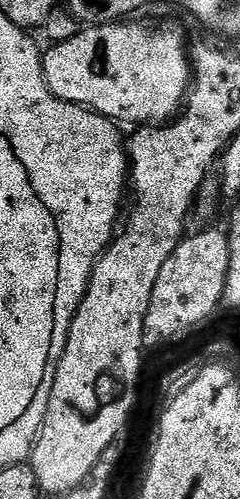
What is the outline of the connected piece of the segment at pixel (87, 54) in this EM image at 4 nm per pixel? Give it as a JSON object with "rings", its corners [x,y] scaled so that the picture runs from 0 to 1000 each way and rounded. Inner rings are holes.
{"rings":[[[558,42],[358,54],[329,60],[300,82],[221,88],[175,120],[192,168],[233,194],[413,222],[496,248],[688,251],[763,220],[800,172],[800,118],[783,108],[783,86],[775,94],[771,74],[708,54],[604,54],[592,46],[542,44]]]}

